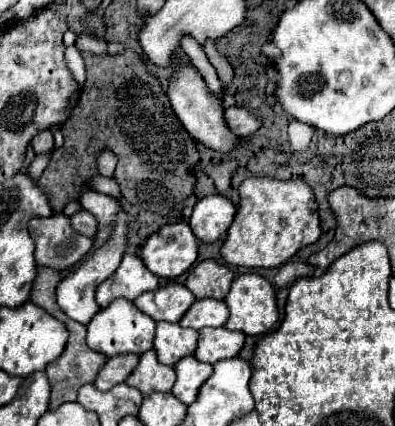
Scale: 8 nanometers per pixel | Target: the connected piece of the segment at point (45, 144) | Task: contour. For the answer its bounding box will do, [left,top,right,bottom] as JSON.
[32,130,54,154]

